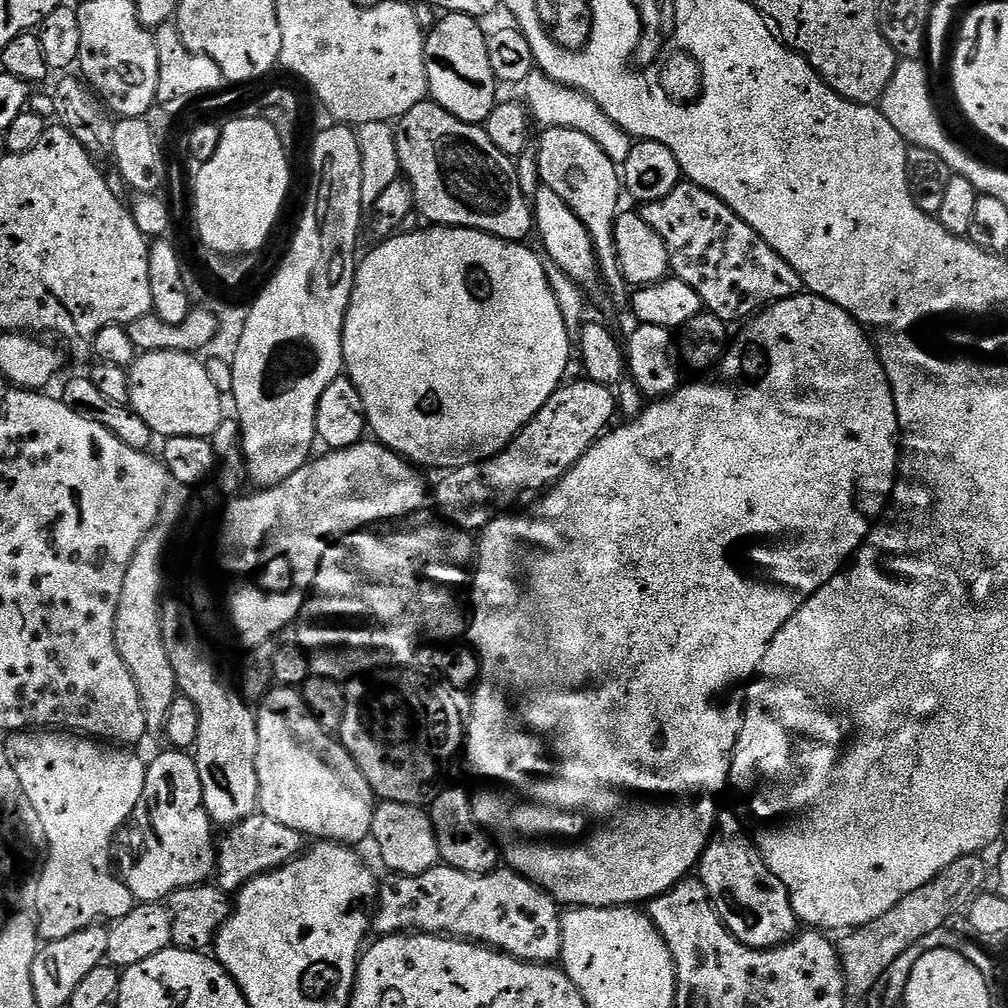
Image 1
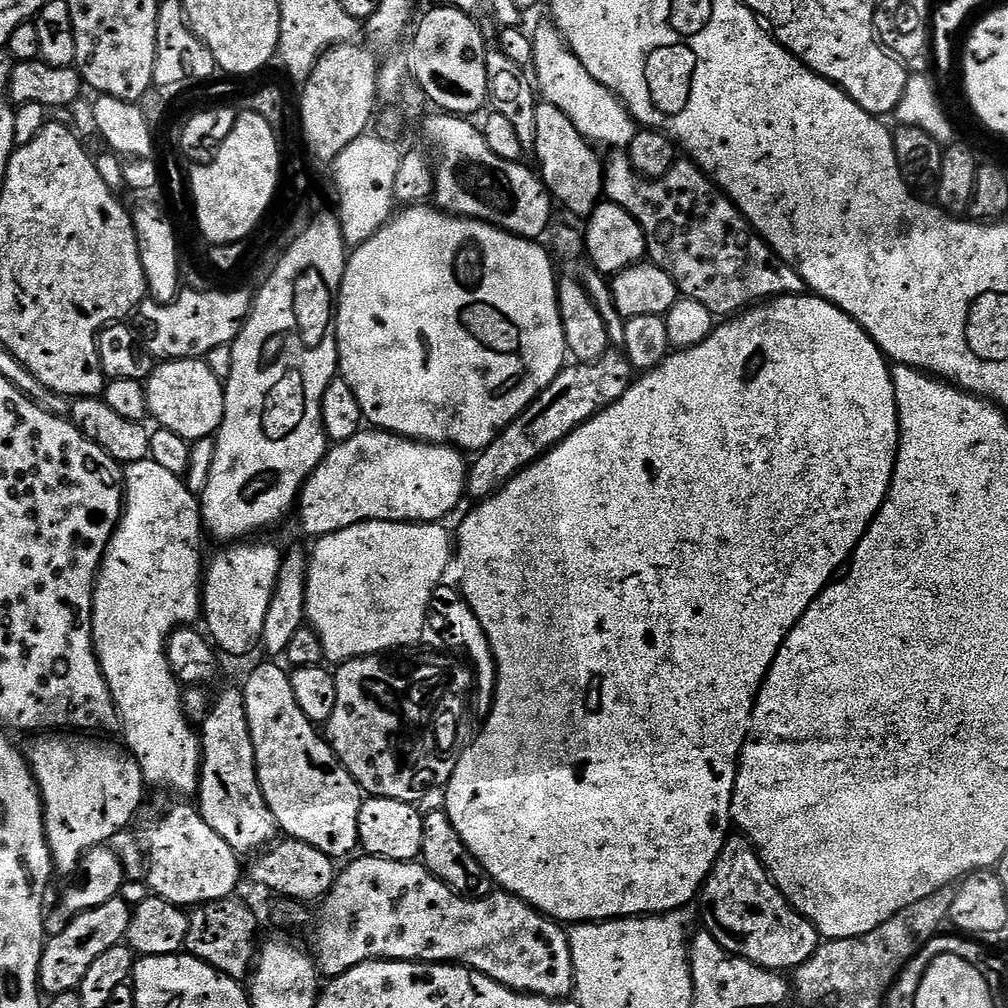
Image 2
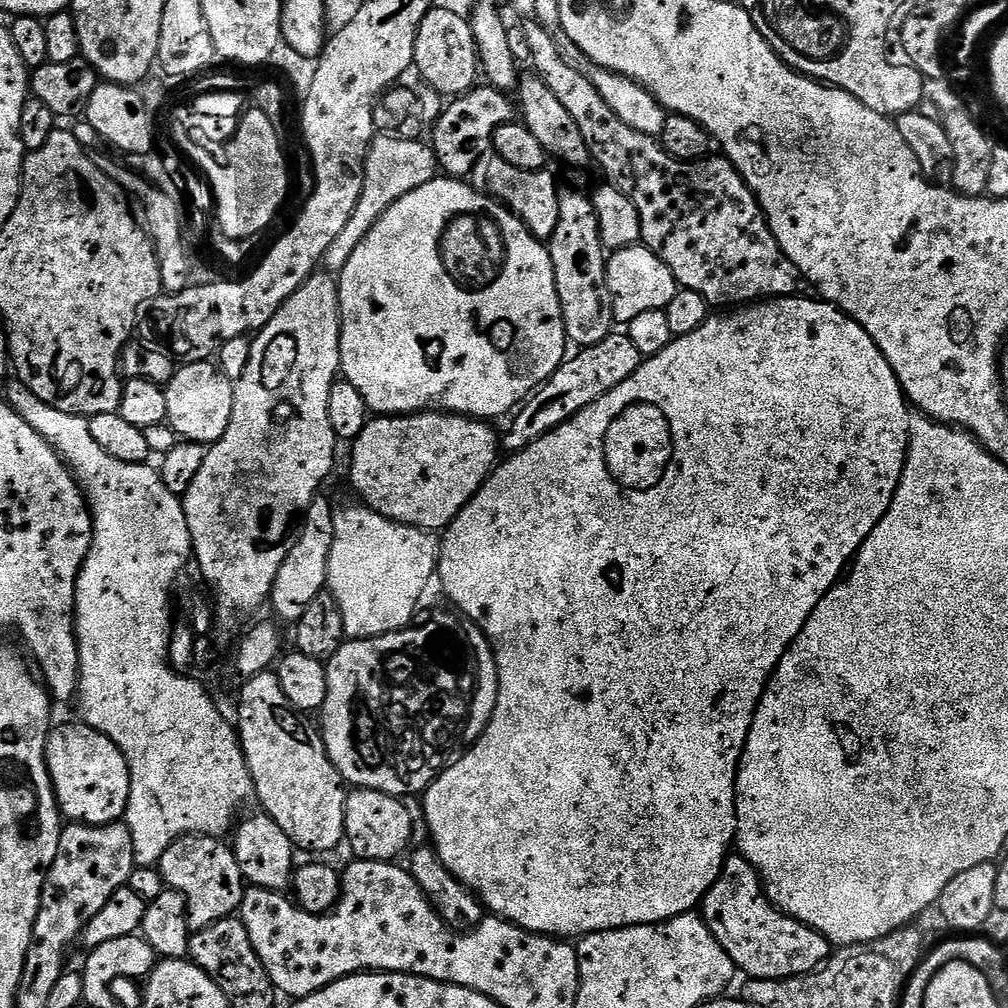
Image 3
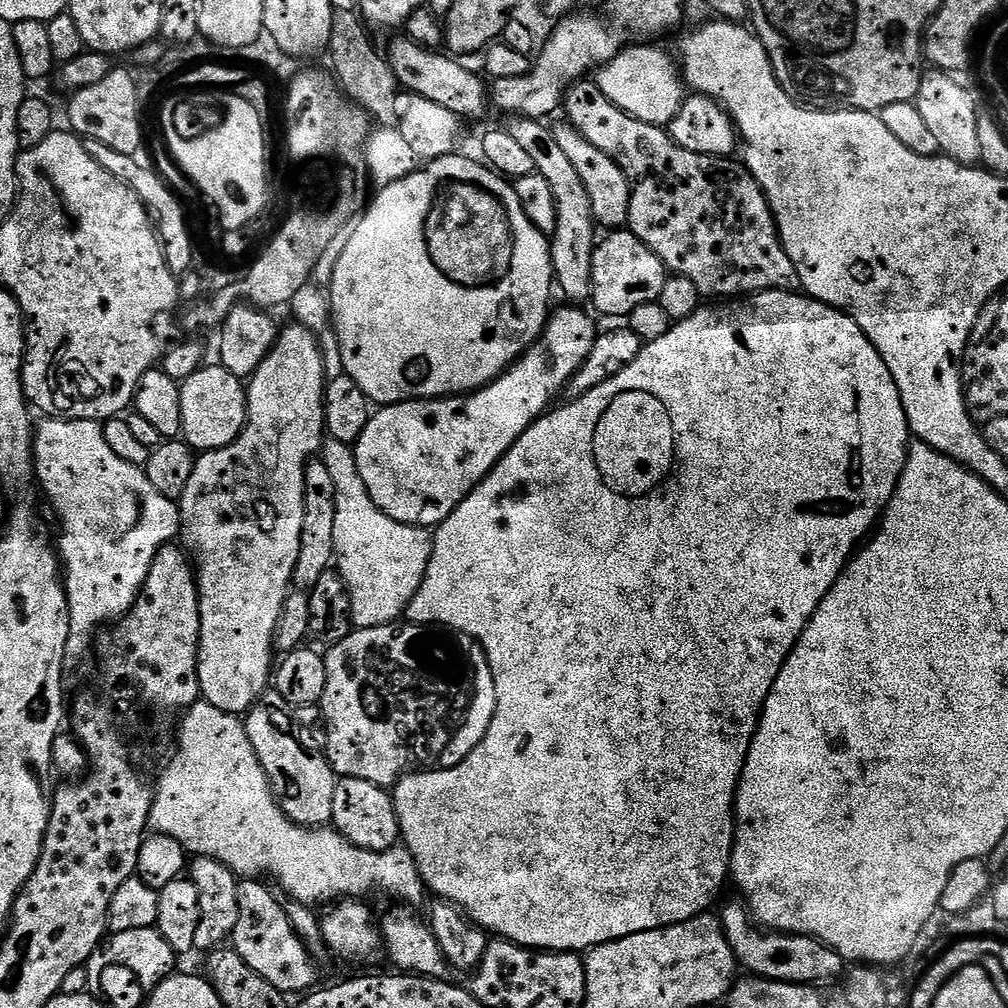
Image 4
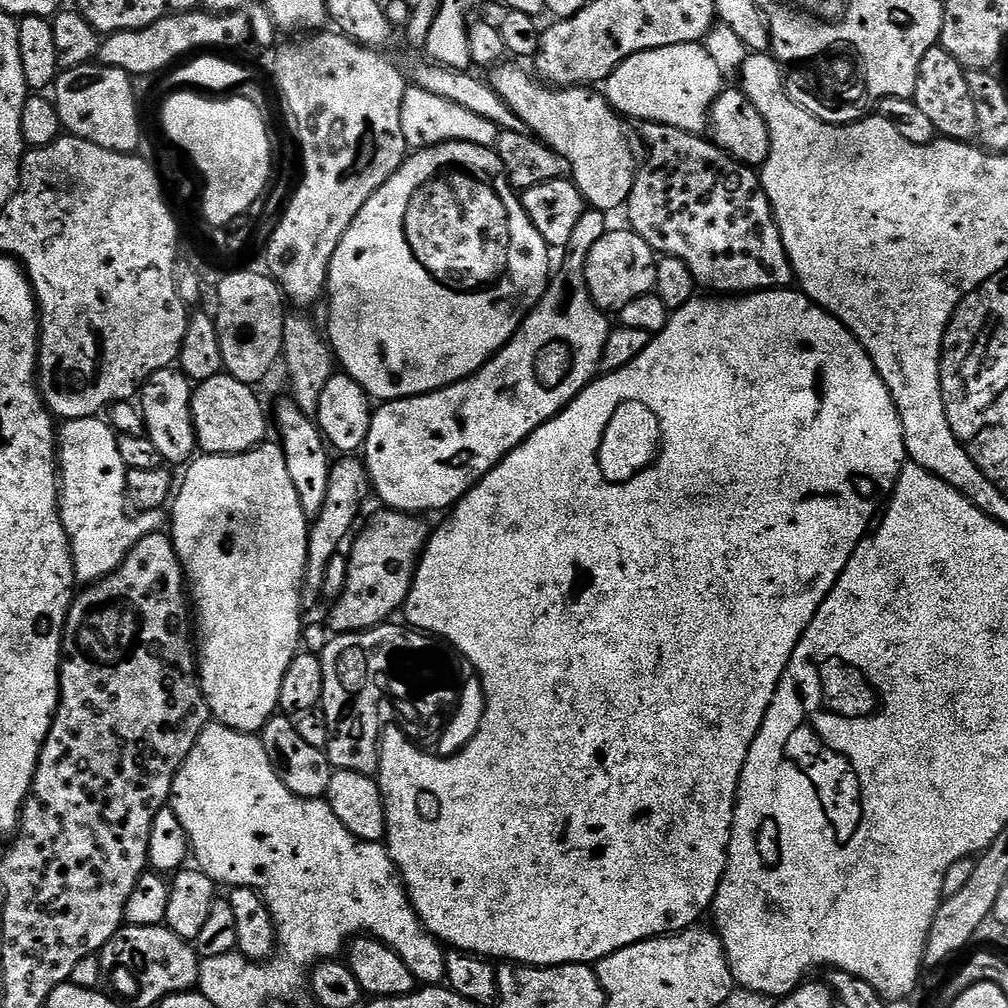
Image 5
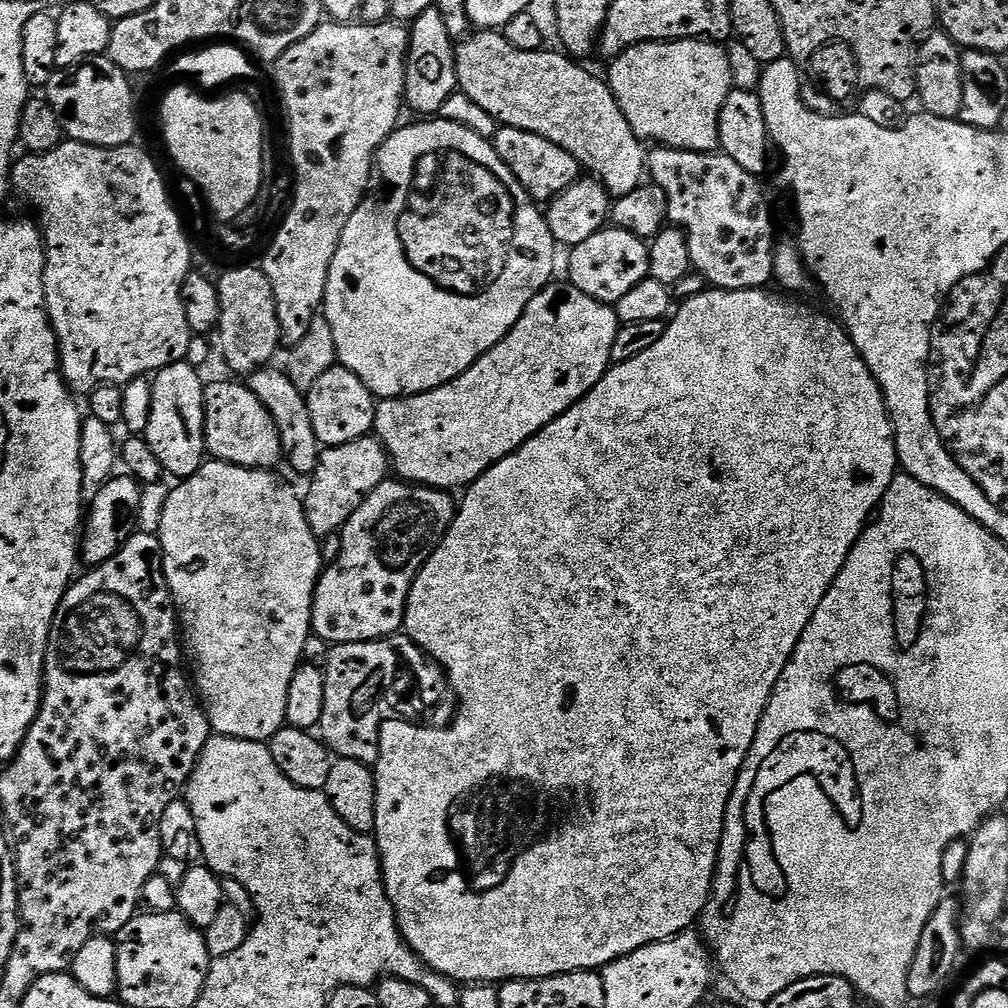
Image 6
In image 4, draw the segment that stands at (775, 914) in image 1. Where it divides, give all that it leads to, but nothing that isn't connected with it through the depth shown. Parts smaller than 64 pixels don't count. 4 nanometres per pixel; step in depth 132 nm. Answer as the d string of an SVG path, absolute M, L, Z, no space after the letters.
M732 904L725 910L724 916L722 915L722 931L739 967L753 976L765 976L767 980L795 984L820 984L839 977L846 968L844 957L821 940L816 940L813 936L794 936L791 932L761 930L754 923L747 907L741 905L739 908Z

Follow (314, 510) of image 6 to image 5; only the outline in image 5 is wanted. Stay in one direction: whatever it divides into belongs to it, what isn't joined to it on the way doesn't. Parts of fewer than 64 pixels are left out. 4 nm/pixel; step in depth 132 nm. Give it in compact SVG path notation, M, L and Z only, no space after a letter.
M348 454L340 458L340 461L337 459L333 463L330 470L330 486L326 490L326 502L320 513L311 521L308 530L308 561L304 571L304 587L302 589L305 601L321 595L326 566L329 565L330 558L344 548L342 547L344 539L346 539L346 544L349 537L353 535L354 529L357 527L356 515L359 514L360 507L364 504L364 495L369 495L369 492L370 481L368 471L364 469L363 459Z

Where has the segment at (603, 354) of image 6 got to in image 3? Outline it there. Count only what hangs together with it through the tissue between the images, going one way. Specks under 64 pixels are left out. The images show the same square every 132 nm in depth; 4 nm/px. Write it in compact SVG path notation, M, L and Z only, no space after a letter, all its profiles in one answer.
M454 412L377 415L351 445L352 484L358 495L368 499L364 499L367 507L386 519L443 530L497 467L498 432L496 436L492 427Z

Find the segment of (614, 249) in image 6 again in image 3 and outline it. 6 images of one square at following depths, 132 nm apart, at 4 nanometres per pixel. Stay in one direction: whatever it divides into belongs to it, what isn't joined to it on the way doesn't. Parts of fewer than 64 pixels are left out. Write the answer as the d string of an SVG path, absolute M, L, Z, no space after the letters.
M643 243L629 248L615 249L607 257L605 266L607 296L612 303L612 314L617 321L627 322L650 310L663 310L674 298L678 285L674 274Z

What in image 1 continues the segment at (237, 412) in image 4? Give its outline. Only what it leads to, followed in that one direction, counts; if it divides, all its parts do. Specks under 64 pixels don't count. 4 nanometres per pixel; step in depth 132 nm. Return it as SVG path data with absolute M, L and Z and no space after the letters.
M141 352L128 368L128 404L157 437L210 438L226 418L220 401L222 389L204 369L205 361L198 359L191 352Z

